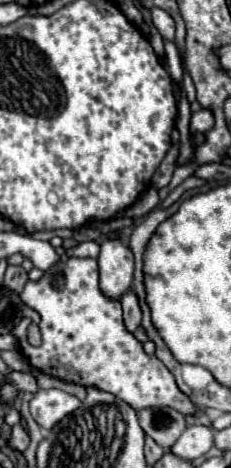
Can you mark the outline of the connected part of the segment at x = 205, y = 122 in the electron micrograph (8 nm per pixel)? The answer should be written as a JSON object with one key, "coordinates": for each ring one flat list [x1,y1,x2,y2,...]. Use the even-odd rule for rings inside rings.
{"coordinates":[[196,109,192,113,192,119,190,119,190,137,194,137,196,133,206,133,210,131,214,125,214,117,208,109]]}

